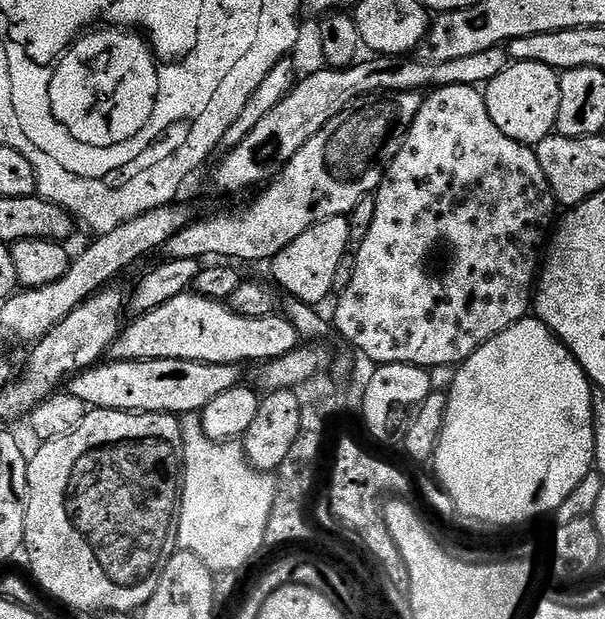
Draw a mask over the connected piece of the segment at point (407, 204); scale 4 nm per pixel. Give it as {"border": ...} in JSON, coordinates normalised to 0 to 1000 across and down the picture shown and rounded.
{"border":[[[739,137],[729,144],[716,142],[696,162],[691,186],[684,186],[684,199],[664,231],[664,244],[651,250],[618,317],[621,321],[618,360],[612,360],[612,373],[605,373],[605,386],[592,391],[590,402],[595,404],[587,404],[585,409],[588,418],[585,451],[579,451],[579,464],[572,464],[572,470],[560,475],[555,525],[552,519],[554,536],[557,532],[598,575],[621,583],[615,586],[623,591],[671,586],[694,590],[704,598],[726,590],[759,593],[782,567],[797,561],[812,544],[836,535],[836,528],[856,522],[864,512],[874,511],[876,494],[883,486],[889,430],[896,422],[896,404],[916,363],[916,351],[912,357],[916,320],[899,292],[884,239],[830,218],[830,212],[817,205],[817,192],[810,192],[810,179],[803,179],[800,152],[788,139]]]}

